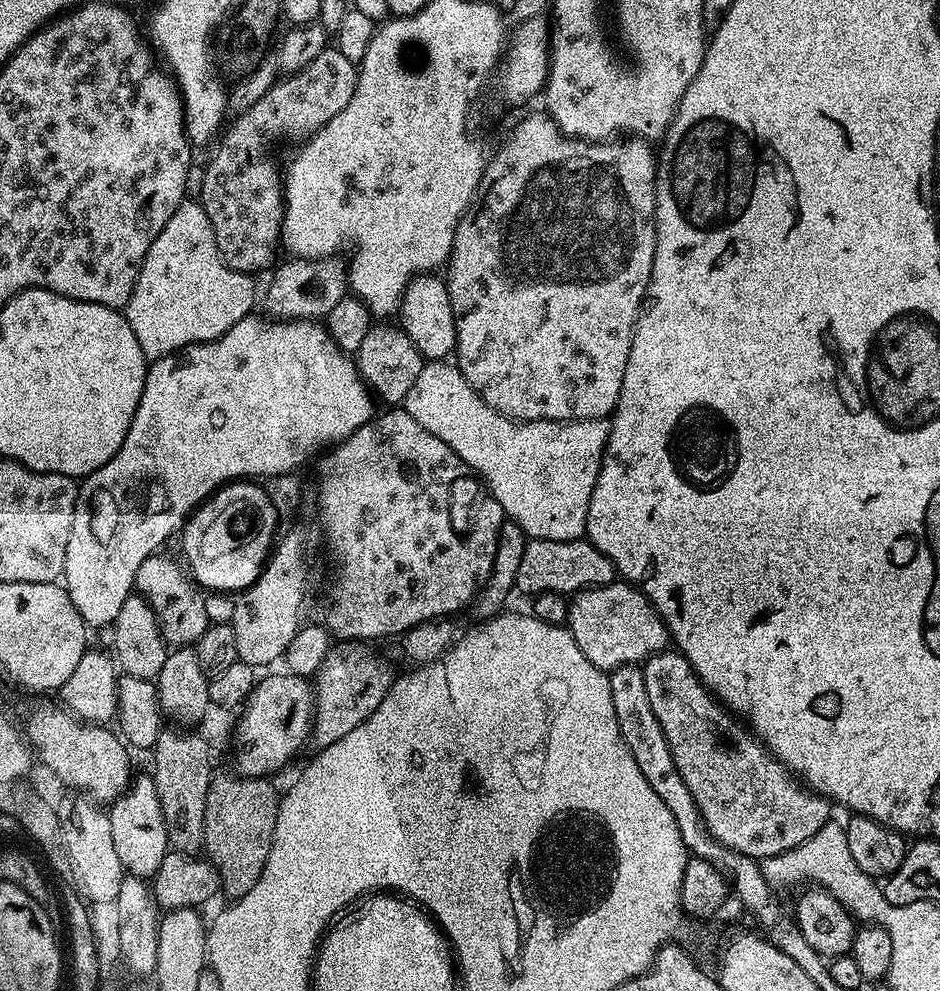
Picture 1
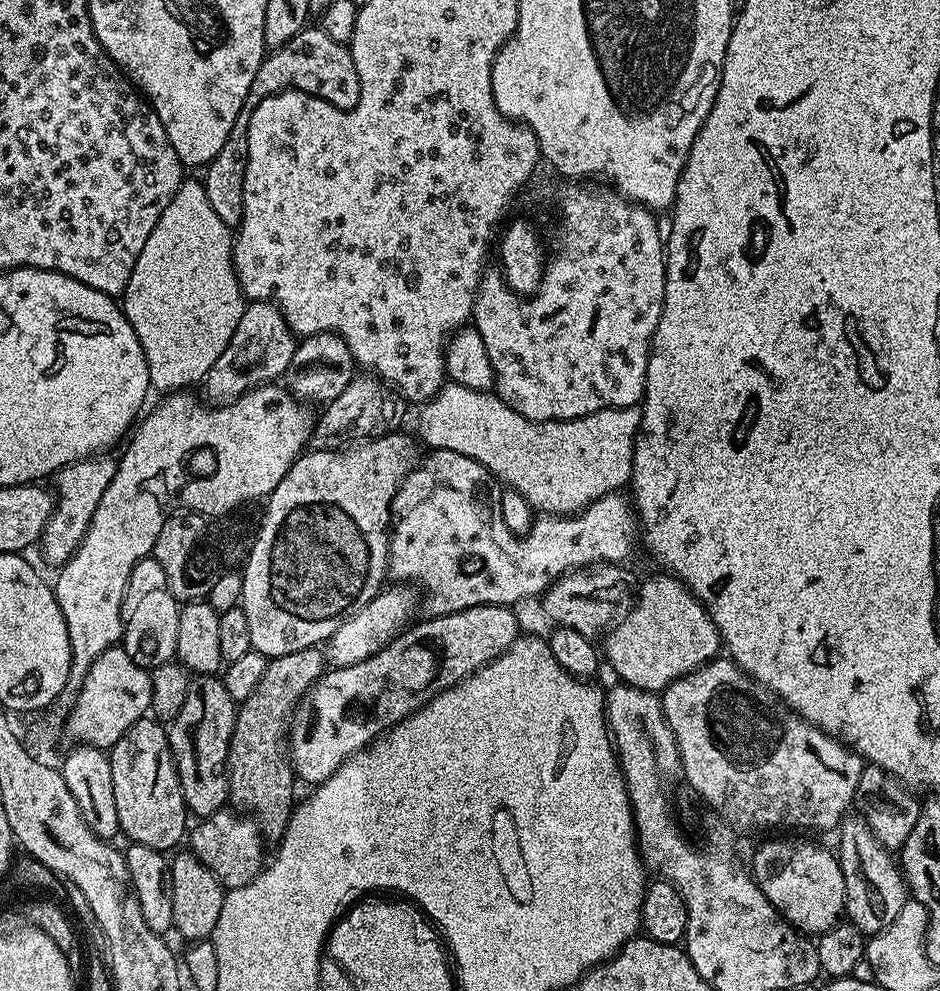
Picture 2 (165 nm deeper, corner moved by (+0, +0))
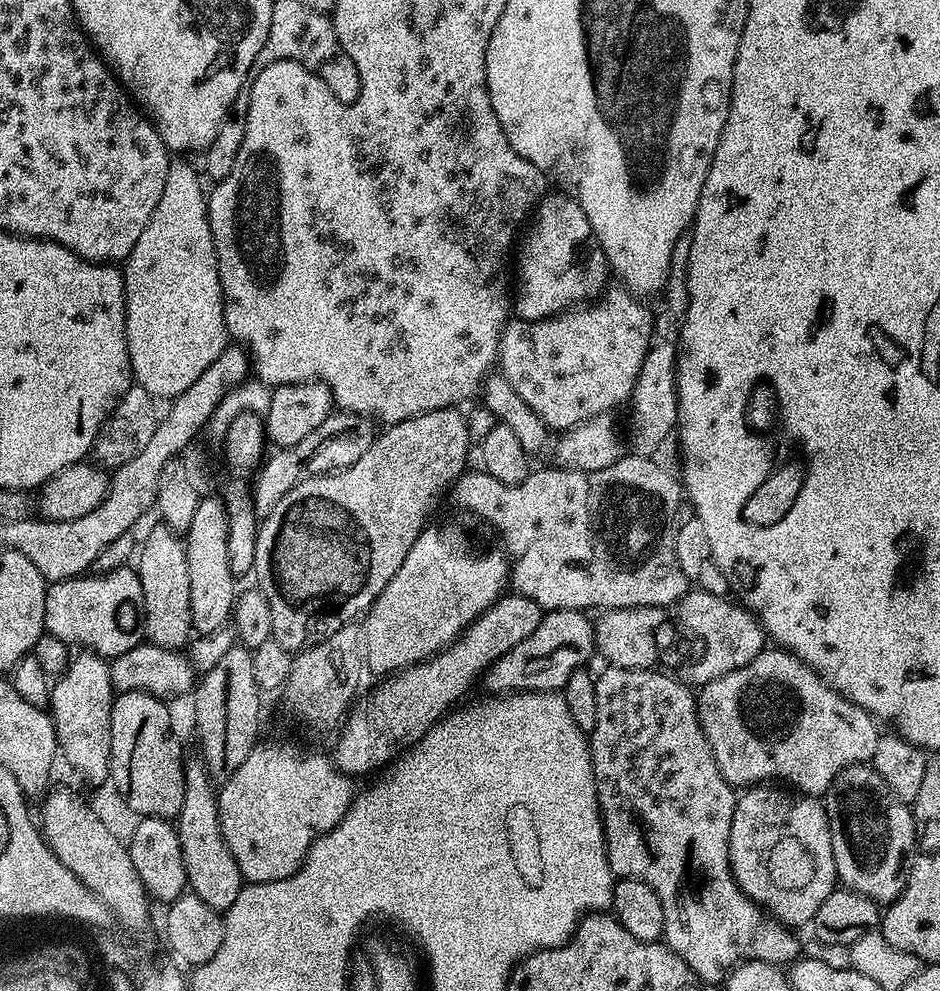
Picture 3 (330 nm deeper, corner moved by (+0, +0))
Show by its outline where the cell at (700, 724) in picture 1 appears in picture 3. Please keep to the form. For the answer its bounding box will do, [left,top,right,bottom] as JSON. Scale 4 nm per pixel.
[696,646,882,798]

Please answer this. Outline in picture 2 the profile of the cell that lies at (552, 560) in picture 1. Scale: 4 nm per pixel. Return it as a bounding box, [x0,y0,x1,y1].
[541,562,636,639]

